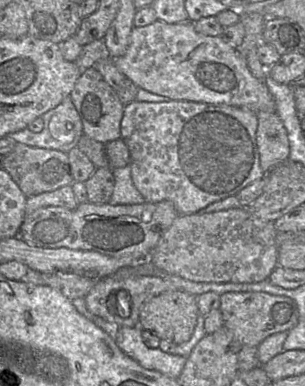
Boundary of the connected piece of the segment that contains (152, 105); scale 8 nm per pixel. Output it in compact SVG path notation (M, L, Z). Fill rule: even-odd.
M135 100L124 108L121 139L130 153L132 181L145 201L171 201L179 215L186 215L197 213L213 202L236 195L252 182L265 177L256 142L257 127L257 113L243 107L178 100Z

